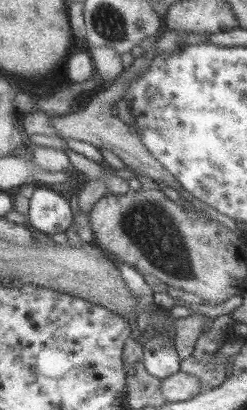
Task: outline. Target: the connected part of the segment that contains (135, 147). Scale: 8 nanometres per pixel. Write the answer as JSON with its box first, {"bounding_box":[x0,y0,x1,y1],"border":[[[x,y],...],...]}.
{"bounding_box":[48,47,180,190],"border":[[[150,47],[146,49],[144,54],[140,57],[133,58],[132,63],[123,68],[122,72],[118,74],[118,77],[111,81],[108,87],[105,87],[104,91],[98,92],[91,100],[86,103],[86,106],[82,111],[76,113],[65,113],[64,115],[50,115],[48,114],[48,121],[52,123],[54,131],[64,137],[64,139],[76,139],[76,141],[84,141],[84,143],[90,143],[93,147],[103,148],[112,151],[116,157],[122,160],[122,163],[133,170],[136,174],[145,176],[154,182],[164,182],[167,187],[172,190],[180,188],[176,179],[168,172],[160,163],[157,163],[148,153],[140,141],[140,137],[136,135],[133,127],[129,127],[122,122],[117,116],[112,116],[110,113],[110,107],[113,103],[116,103],[119,99],[124,97],[124,88],[126,84],[130,85],[130,82],[136,80],[136,77],[140,76],[142,70],[148,67],[150,60],[156,55],[156,48]]]}

